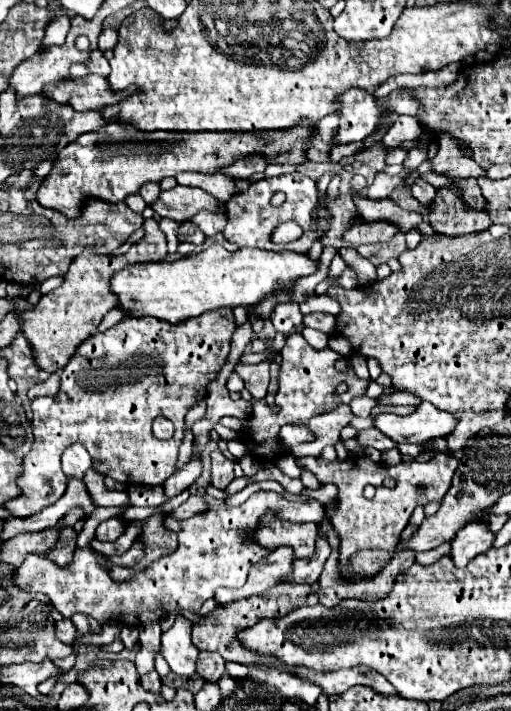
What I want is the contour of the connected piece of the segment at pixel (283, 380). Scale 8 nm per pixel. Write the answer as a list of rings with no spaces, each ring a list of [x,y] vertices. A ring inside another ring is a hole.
[[[301,333],[287,337],[287,343],[281,351],[281,373],[279,373],[279,393],[277,393],[279,409],[281,409],[281,415],[287,419],[287,423],[299,423],[299,421],[311,419],[313,415],[329,413],[339,405],[349,405],[353,397],[365,395],[369,387],[369,379],[359,379],[351,367],[347,371],[337,371],[333,361],[339,361],[339,359],[343,357],[329,347],[321,351],[313,349],[309,343],[303,341]],[[309,353],[313,353],[313,357],[309,357]],[[339,383],[347,385],[347,391],[343,395],[333,393]]]

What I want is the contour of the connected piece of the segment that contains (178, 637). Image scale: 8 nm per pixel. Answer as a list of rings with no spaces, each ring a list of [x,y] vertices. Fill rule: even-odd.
[[[177,617],[173,627],[161,637],[161,655],[169,663],[171,671],[183,677],[191,677],[195,673],[195,661],[199,649],[191,643],[191,621],[185,617]]]

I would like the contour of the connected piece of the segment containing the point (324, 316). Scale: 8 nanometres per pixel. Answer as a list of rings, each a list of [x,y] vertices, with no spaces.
[[[309,313],[305,315],[305,327],[311,327],[311,329],[317,329],[317,331],[323,331],[327,337],[335,335],[335,315],[329,315],[329,313]]]

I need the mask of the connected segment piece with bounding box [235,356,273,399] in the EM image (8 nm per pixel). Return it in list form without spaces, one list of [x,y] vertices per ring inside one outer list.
[[[272,356],[257,365],[237,365],[235,369],[245,379],[245,389],[253,395],[253,399],[263,399],[267,395],[271,361],[273,361]]]

